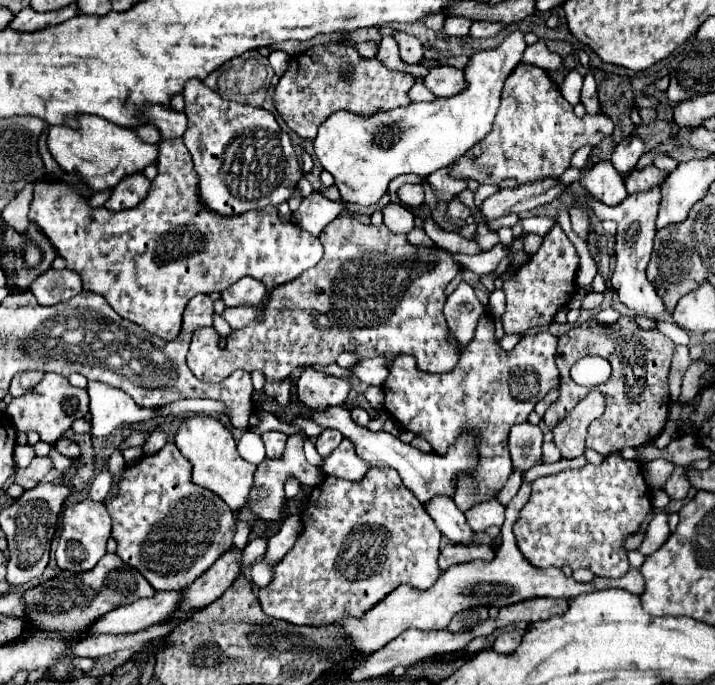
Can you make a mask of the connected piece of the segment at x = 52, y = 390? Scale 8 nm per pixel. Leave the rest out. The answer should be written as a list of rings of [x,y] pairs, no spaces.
[[[45,374],[43,380],[25,396],[21,398],[13,398],[11,404],[7,404],[7,418],[15,424],[17,430],[21,432],[37,432],[41,436],[43,442],[55,444],[55,440],[59,440],[77,418],[85,418],[89,412],[89,396],[87,390],[75,388],[69,384],[69,380],[65,376],[59,374]]]

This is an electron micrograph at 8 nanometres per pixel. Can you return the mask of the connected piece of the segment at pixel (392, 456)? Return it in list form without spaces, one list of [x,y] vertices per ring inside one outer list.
[[[299,402],[299,408],[309,412],[317,424],[327,426],[327,428],[337,428],[345,438],[349,438],[355,444],[357,456],[367,460],[371,466],[391,466],[391,468],[395,468],[399,472],[403,484],[413,492],[413,496],[421,504],[427,504],[435,496],[453,498],[459,474],[471,474],[475,470],[475,466],[477,466],[477,456],[479,456],[477,442],[479,442],[479,436],[473,430],[463,430],[457,436],[457,440],[451,444],[451,448],[447,448],[447,454],[439,456],[435,452],[421,452],[421,450],[413,448],[411,444],[405,444],[397,436],[391,436],[391,434],[387,434],[383,430],[369,432],[365,426],[355,424],[351,420],[351,416],[349,416],[349,410],[343,408],[343,406],[335,406],[335,408],[327,408],[327,410],[307,410],[307,406]]]

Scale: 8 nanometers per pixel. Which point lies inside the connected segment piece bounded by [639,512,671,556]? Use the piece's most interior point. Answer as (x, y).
(657, 531)

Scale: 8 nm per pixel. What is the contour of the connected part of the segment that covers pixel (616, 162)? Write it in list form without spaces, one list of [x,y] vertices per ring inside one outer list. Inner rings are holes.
[[[627,138],[613,150],[611,164],[619,174],[627,174],[635,168],[641,154],[643,154],[643,142],[639,138]]]

